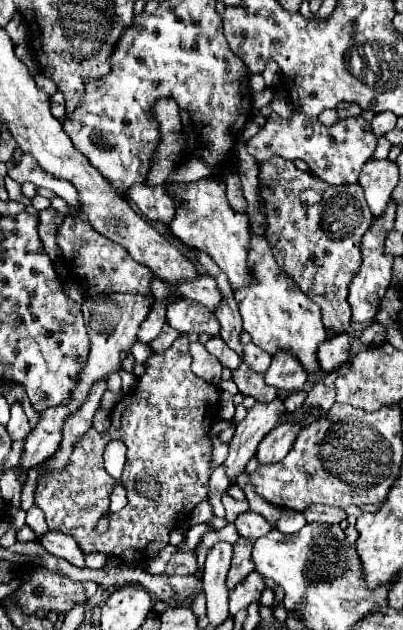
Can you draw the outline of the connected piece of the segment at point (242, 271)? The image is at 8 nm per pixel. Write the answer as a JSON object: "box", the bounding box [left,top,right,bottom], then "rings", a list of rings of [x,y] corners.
{"box":[168,178,252,290],"rings":[[[202,178],[192,184],[172,184],[168,186],[170,196],[178,196],[182,200],[176,216],[170,224],[170,230],[176,238],[180,238],[186,246],[206,252],[222,272],[228,274],[228,280],[234,290],[252,284],[252,268],[248,266],[248,250],[250,250],[250,226],[248,216],[238,214],[230,208],[226,200],[226,184],[212,182],[212,178]]]}

